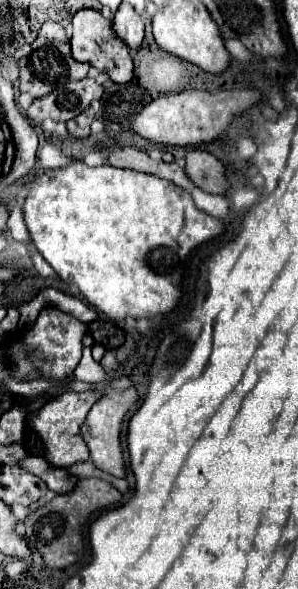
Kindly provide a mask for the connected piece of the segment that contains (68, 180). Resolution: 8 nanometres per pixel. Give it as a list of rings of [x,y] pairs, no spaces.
[[[75,161],[71,163],[69,167],[63,167],[63,169],[55,169],[55,171],[49,171],[45,175],[37,175],[35,181],[29,185],[29,195],[25,199],[25,205],[23,205],[23,215],[25,215],[25,223],[29,227],[29,233],[31,233],[31,239],[37,247],[37,251],[45,257],[45,261],[55,269],[55,273],[71,285],[71,281],[79,287],[79,291],[85,295],[85,299],[97,307],[99,311],[103,311],[109,319],[113,321],[123,321],[123,319],[153,319],[155,315],[165,315],[169,311],[173,311],[179,303],[181,303],[181,295],[183,295],[183,289],[181,289],[181,275],[179,275],[179,265],[187,261],[187,257],[191,255],[191,251],[195,247],[199,247],[201,243],[209,241],[209,239],[215,239],[219,237],[223,231],[225,231],[225,225],[223,221],[199,211],[191,199],[191,193],[177,187],[175,183],[171,181],[165,181],[165,179],[159,179],[159,177],[153,177],[153,175],[147,175],[147,173],[137,173],[137,171],[131,171],[131,169],[115,169],[111,165],[103,165],[103,167],[87,167],[85,163],[81,161]]]

